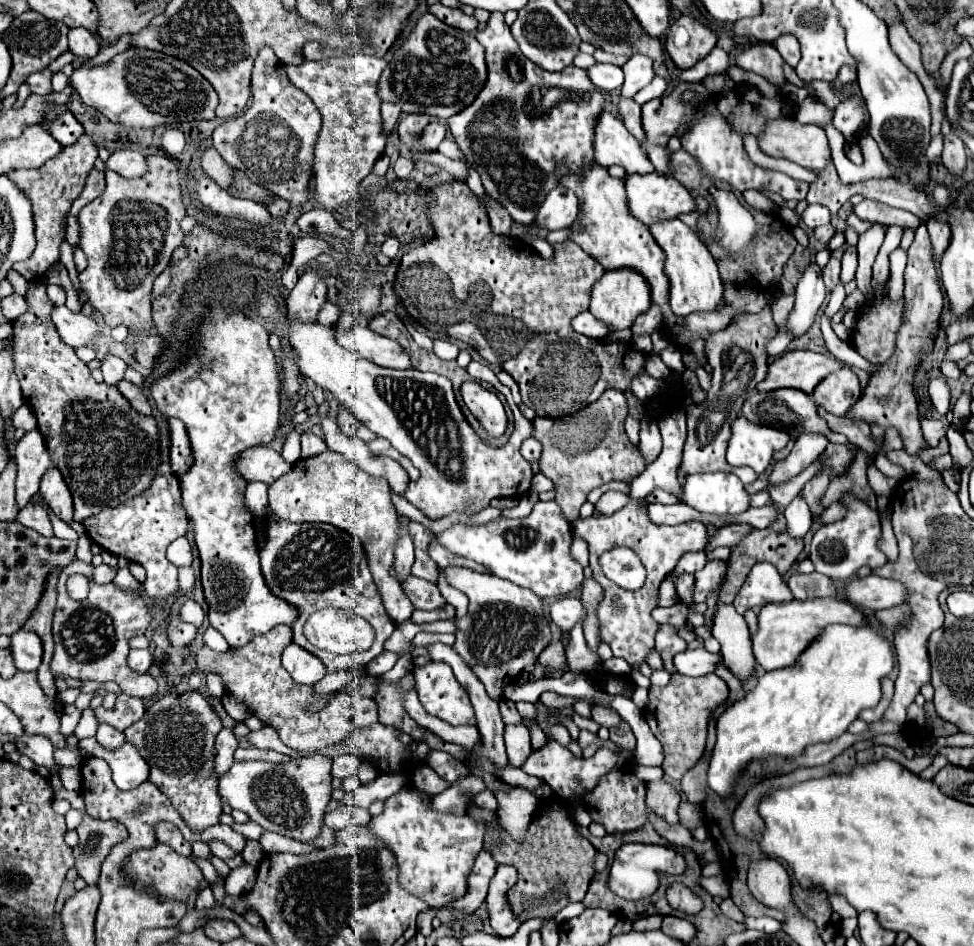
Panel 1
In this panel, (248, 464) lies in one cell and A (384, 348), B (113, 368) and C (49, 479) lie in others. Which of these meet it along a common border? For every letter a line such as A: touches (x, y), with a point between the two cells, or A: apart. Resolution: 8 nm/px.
A: apart
B: apart
C: apart

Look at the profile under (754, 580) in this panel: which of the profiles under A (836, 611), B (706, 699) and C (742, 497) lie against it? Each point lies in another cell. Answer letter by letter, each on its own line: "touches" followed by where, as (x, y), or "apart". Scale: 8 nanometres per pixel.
A: touches (774, 601)
B: apart
C: apart

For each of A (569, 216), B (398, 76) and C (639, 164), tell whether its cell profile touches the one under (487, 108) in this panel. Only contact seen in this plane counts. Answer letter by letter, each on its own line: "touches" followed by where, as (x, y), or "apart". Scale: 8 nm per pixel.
A: touches (542, 202)
B: touches (484, 82)
C: touches (591, 133)

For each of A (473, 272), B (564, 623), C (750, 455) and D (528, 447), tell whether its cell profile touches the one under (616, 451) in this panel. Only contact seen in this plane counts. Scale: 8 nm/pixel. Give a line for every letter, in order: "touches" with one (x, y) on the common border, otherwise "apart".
A: touches (583, 407)
B: apart
C: apart
D: touches (539, 444)

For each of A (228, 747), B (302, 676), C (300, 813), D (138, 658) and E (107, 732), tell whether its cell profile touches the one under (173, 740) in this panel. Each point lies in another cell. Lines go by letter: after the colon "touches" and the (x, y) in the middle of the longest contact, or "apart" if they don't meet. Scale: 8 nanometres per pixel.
A: touches (214, 754)
B: apart
C: touches (218, 791)
D: apart
E: touches (125, 737)

